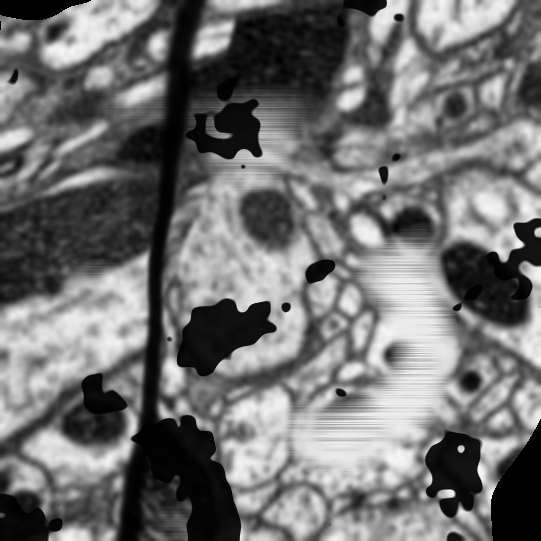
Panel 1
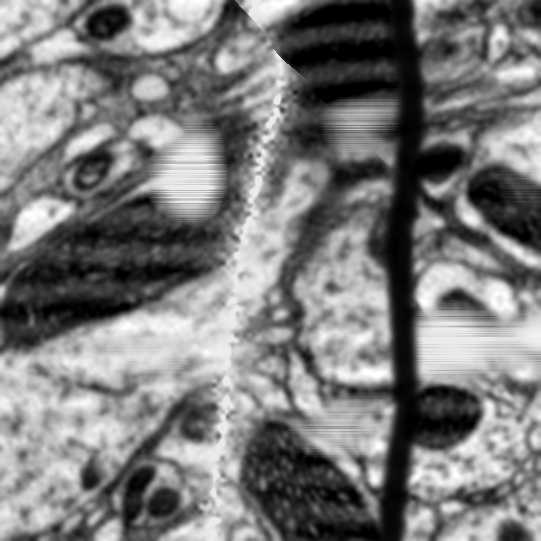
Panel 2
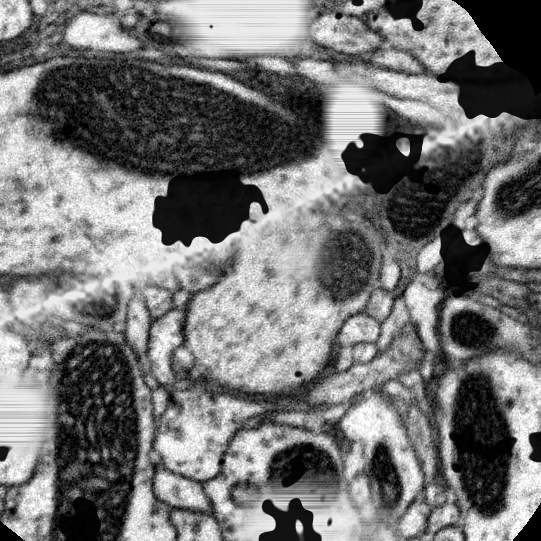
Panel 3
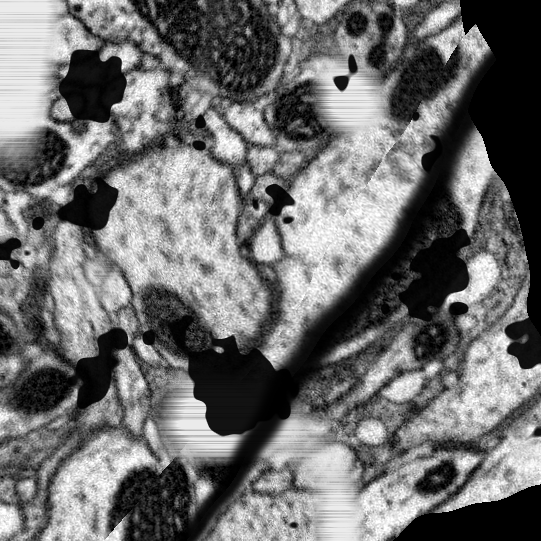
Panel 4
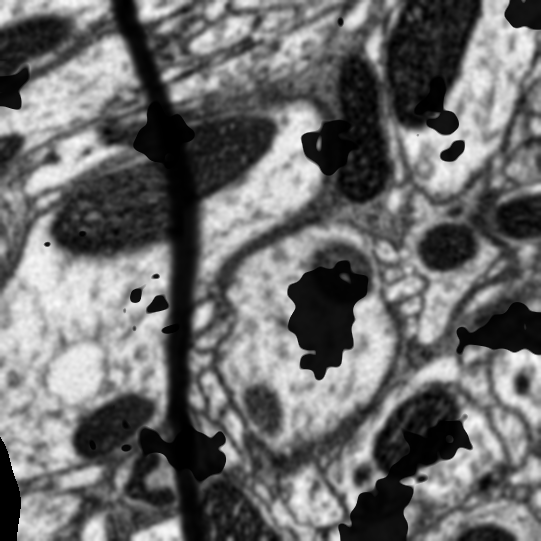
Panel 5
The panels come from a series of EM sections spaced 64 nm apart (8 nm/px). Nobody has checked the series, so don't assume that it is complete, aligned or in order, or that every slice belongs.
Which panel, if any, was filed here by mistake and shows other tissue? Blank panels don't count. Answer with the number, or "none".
none

